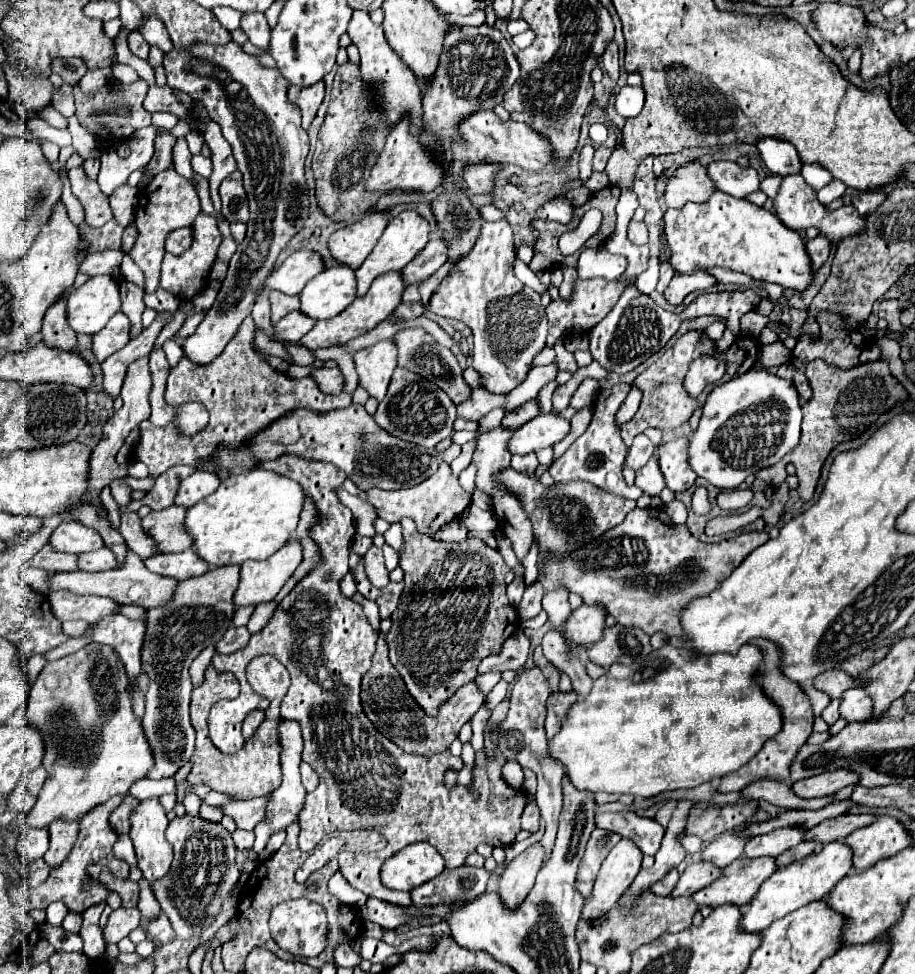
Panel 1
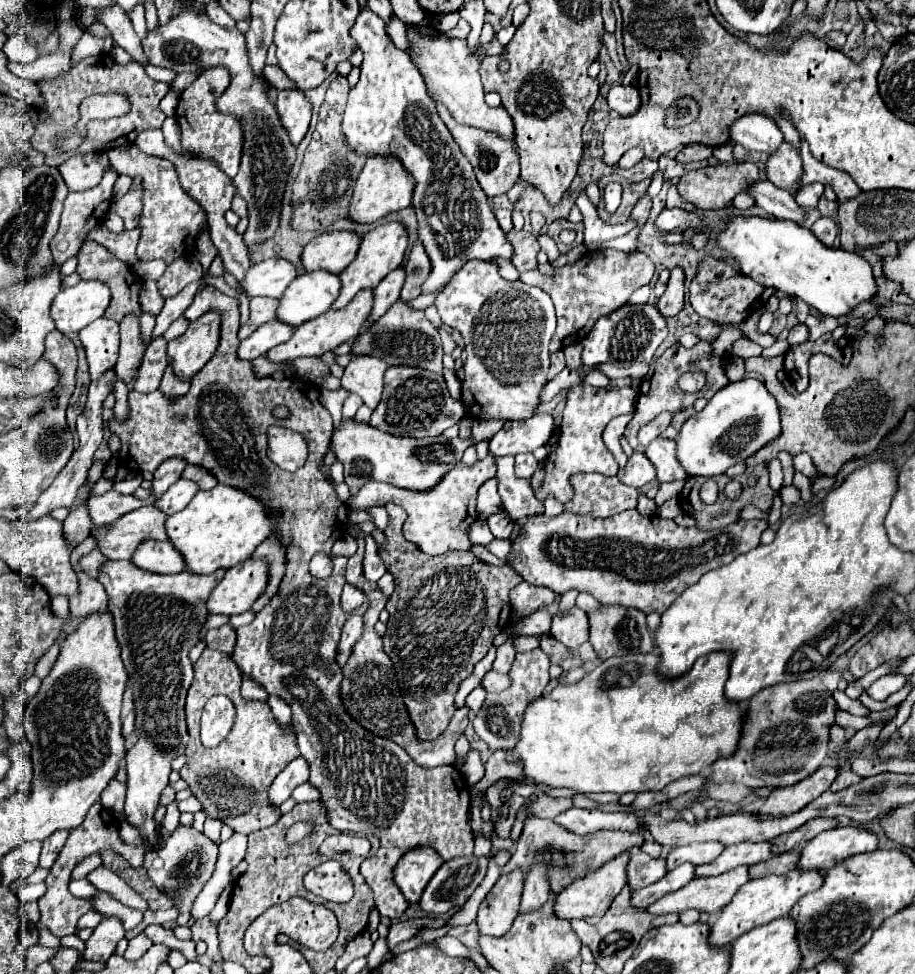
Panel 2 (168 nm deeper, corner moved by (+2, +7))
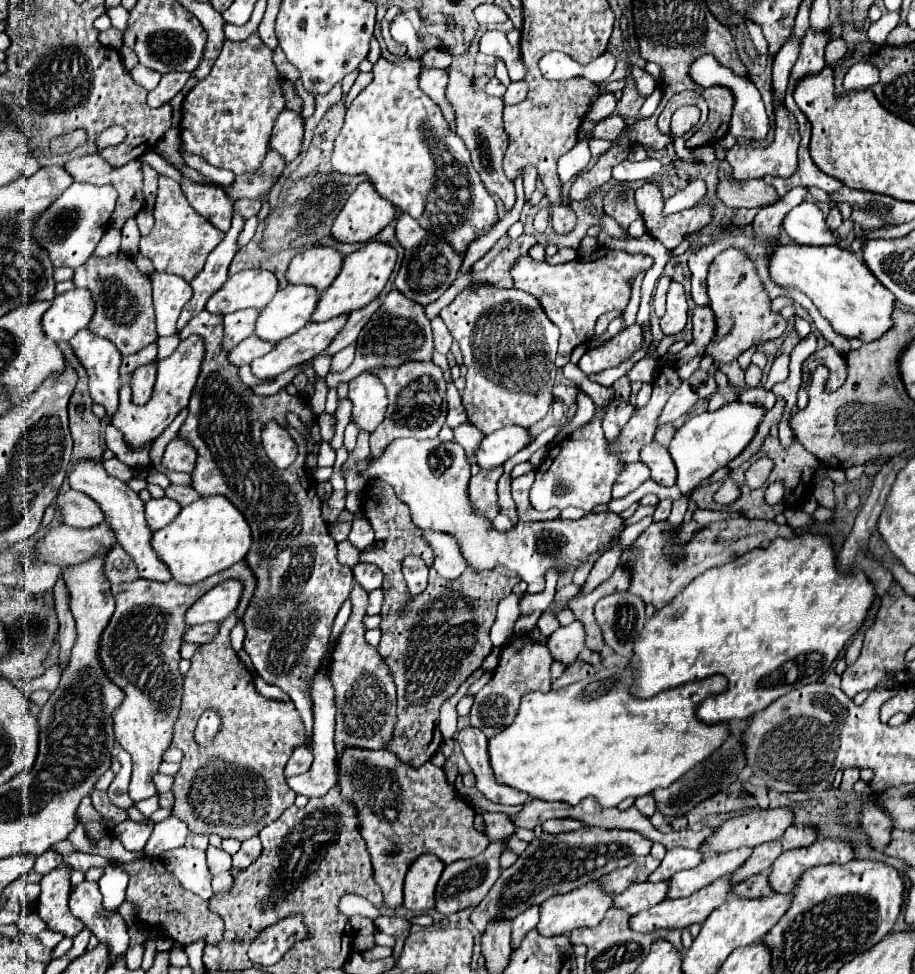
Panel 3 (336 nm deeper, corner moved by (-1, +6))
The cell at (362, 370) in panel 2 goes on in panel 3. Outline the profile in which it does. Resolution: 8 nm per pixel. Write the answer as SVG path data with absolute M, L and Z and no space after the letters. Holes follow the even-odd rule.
M361 373L351 381L349 401L353 405L351 423L355 423L361 431L371 433L385 419L387 393L383 383L375 375Z

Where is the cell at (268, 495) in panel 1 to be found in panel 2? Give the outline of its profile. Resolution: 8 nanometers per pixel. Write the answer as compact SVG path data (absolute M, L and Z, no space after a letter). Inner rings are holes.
M214 486L212 490L200 490L188 508L168 516L166 520L166 532L172 538L172 544L176 550L180 550L180 554L186 560L186 570L194 572L194 574L212 574L218 568L232 568L248 558L252 558L254 550L258 548L258 544L262 544L274 530L276 526L282 522L282 514L280 510L268 508L262 500L254 498L252 494L234 488L234 486Z

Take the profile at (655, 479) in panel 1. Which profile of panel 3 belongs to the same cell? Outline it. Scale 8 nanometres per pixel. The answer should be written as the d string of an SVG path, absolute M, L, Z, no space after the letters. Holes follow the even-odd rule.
M627 463L623 467L623 471L619 473L619 479L615 481L615 487L613 487L613 499L617 497L625 497L627 493L635 491L643 481L649 479L649 469L645 467L645 463Z

